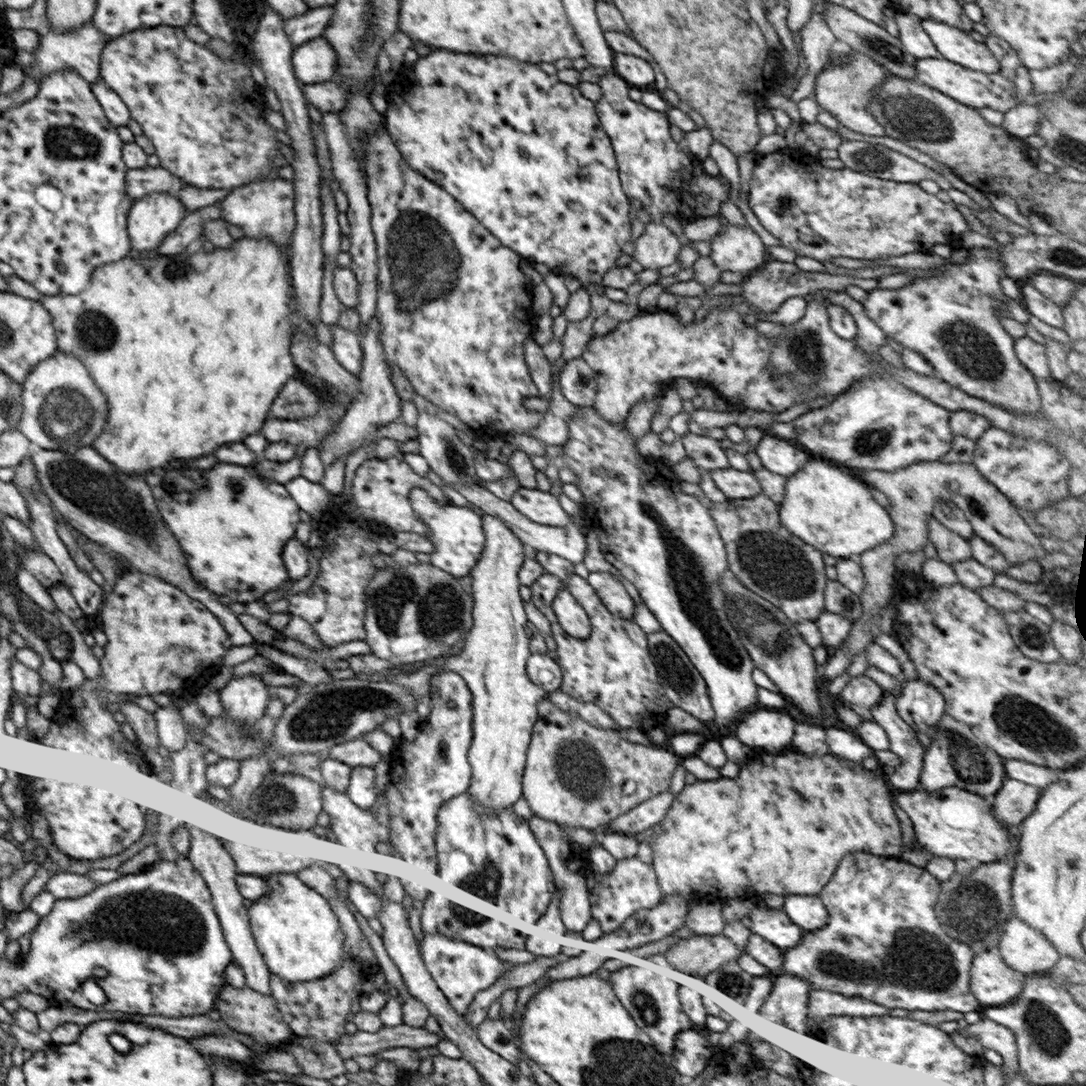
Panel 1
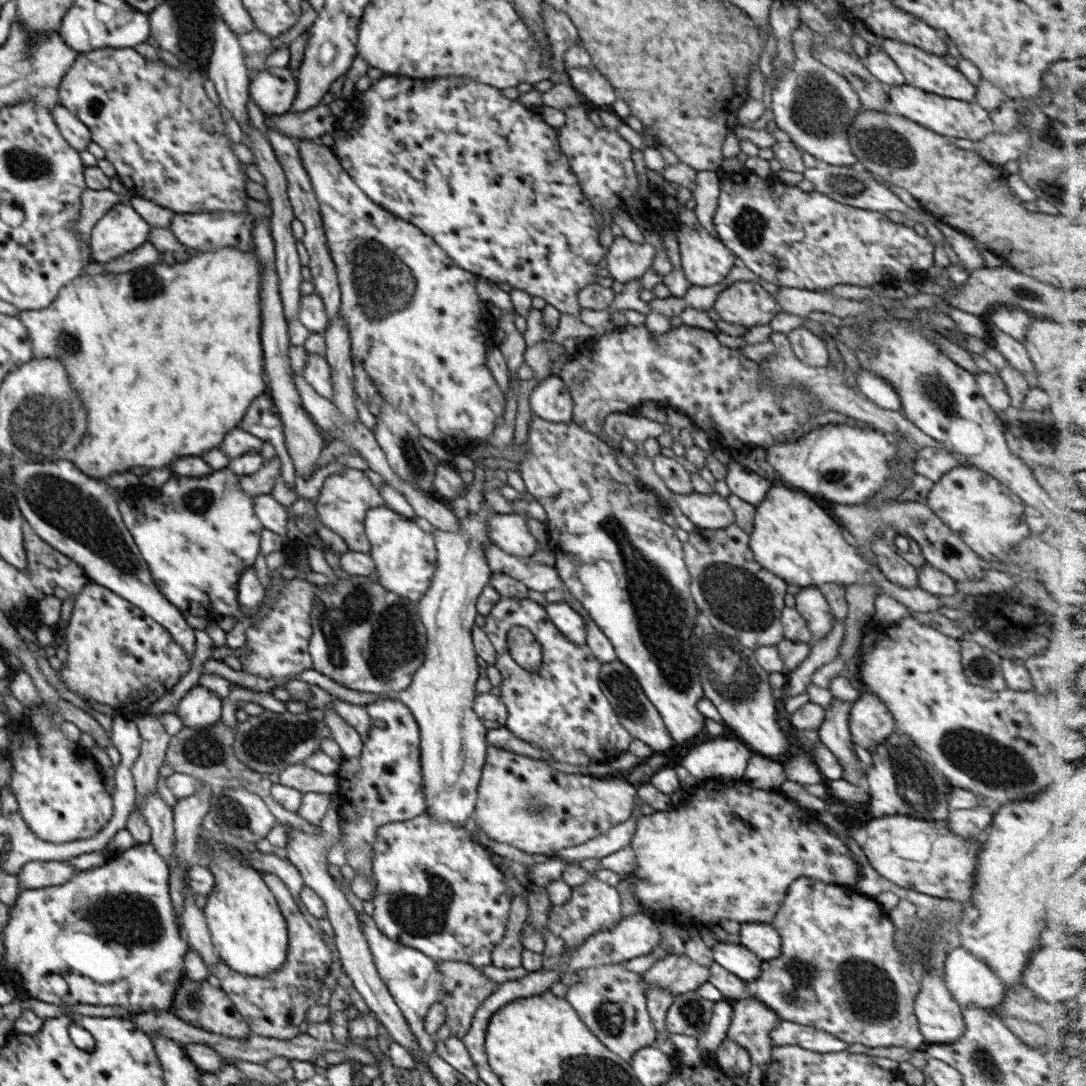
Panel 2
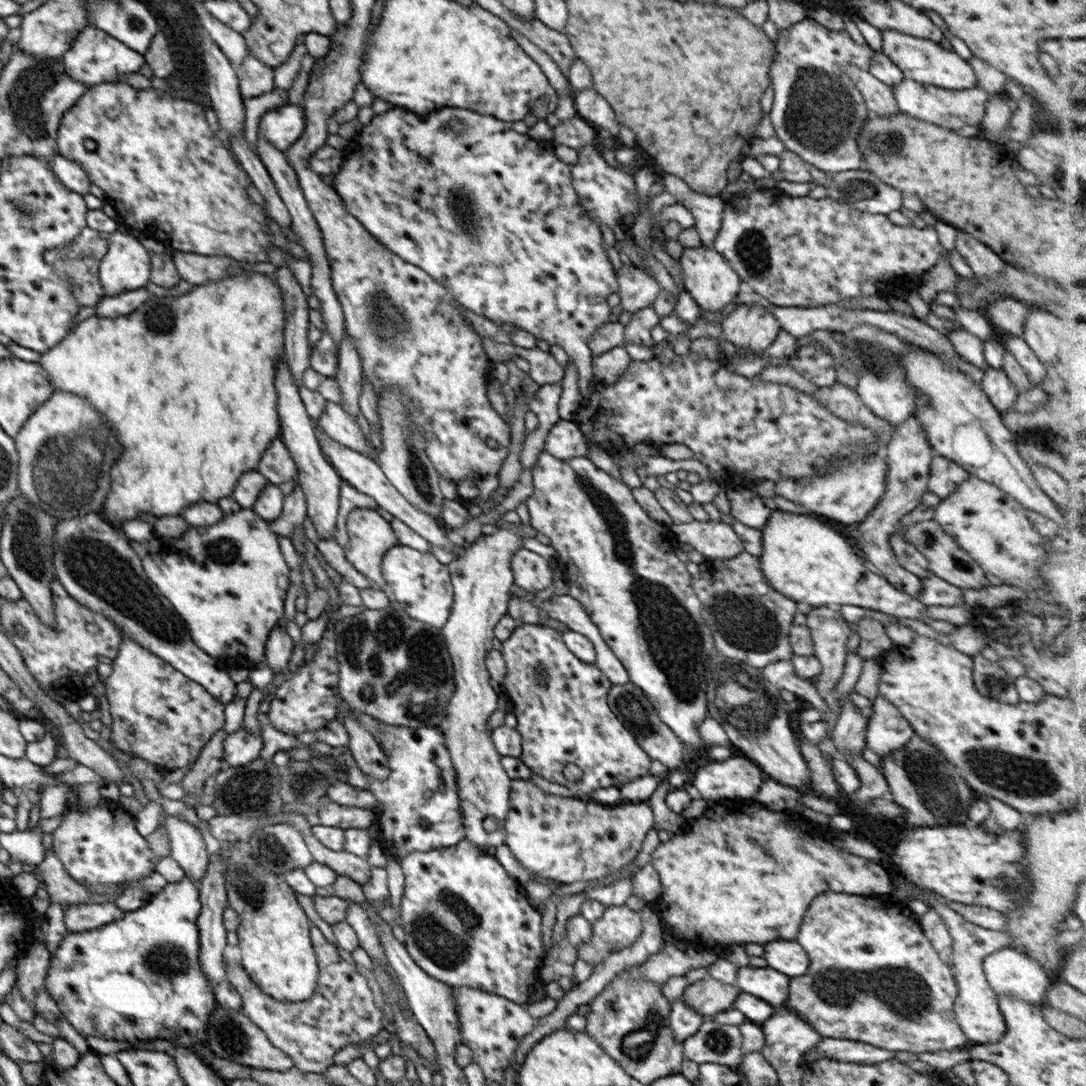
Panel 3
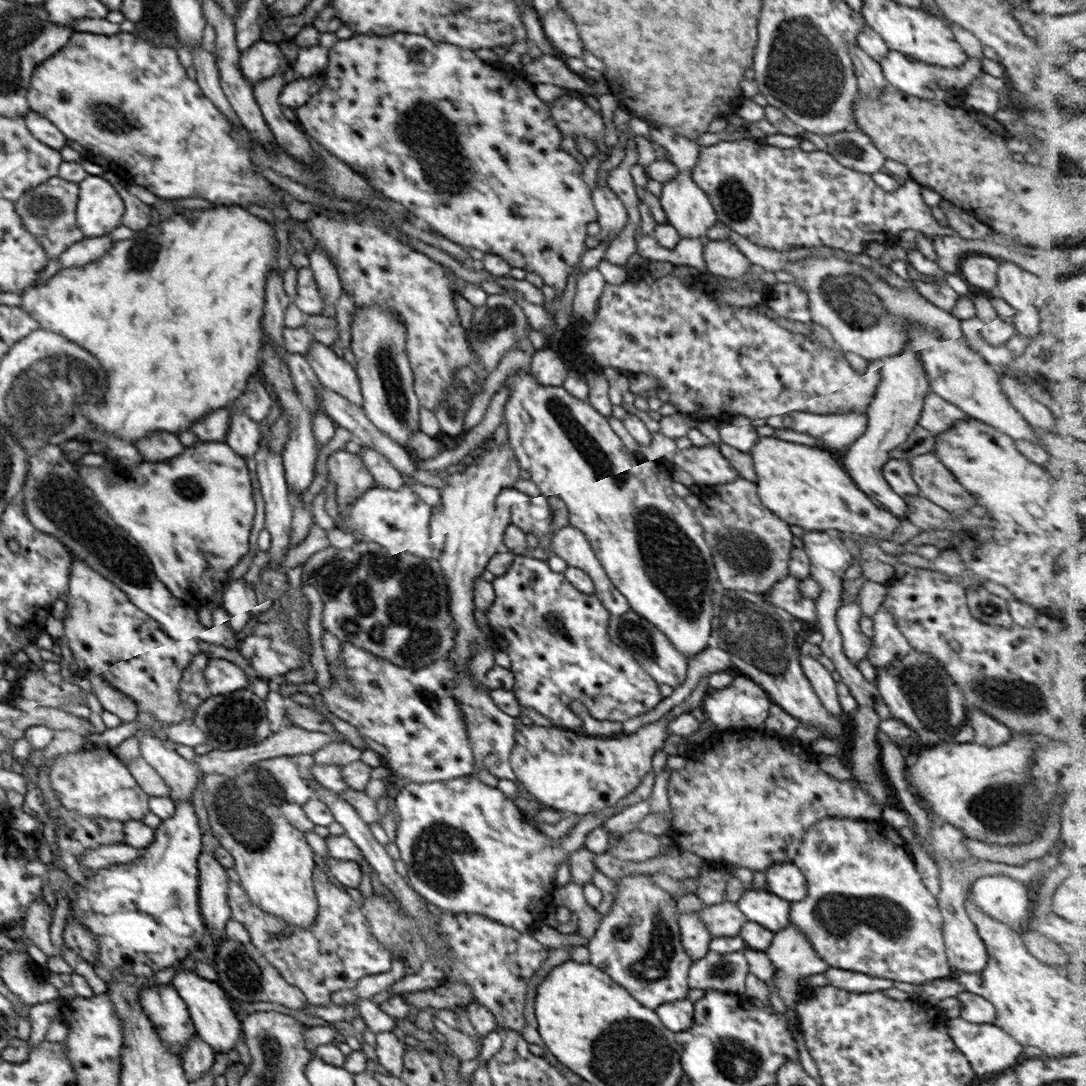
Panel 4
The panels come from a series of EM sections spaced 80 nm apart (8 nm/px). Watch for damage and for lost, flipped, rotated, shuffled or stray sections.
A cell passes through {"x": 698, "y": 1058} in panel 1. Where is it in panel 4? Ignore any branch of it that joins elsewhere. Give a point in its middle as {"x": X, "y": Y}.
{"x": 679, "y": 1016}

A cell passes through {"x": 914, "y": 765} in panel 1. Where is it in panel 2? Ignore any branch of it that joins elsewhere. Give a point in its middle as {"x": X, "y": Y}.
{"x": 834, "y": 733}

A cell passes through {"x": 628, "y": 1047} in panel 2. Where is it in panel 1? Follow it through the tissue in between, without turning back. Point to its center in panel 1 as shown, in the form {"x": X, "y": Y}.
{"x": 649, "y": 993}

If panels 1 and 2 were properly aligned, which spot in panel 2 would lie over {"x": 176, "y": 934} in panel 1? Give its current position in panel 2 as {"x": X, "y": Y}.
{"x": 140, "y": 929}

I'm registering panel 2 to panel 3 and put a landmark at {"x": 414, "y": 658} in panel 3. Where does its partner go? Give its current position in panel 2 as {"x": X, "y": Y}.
{"x": 386, "y": 625}

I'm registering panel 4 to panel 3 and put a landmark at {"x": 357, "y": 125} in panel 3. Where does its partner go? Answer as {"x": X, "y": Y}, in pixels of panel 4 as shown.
{"x": 321, "y": 58}

